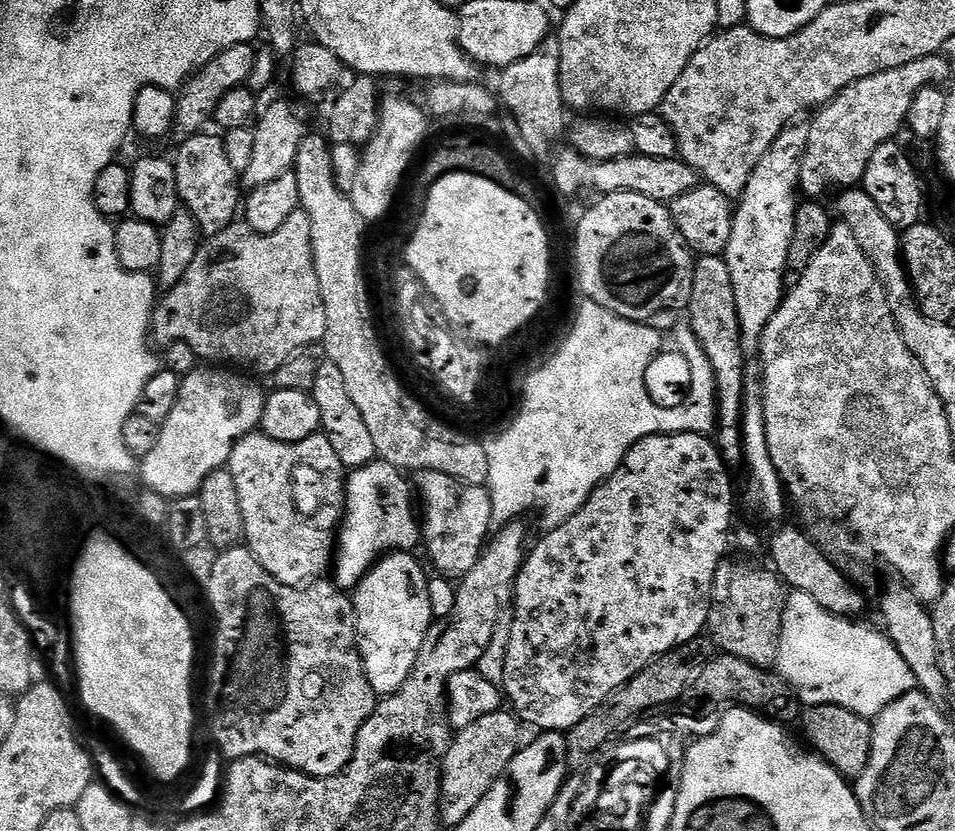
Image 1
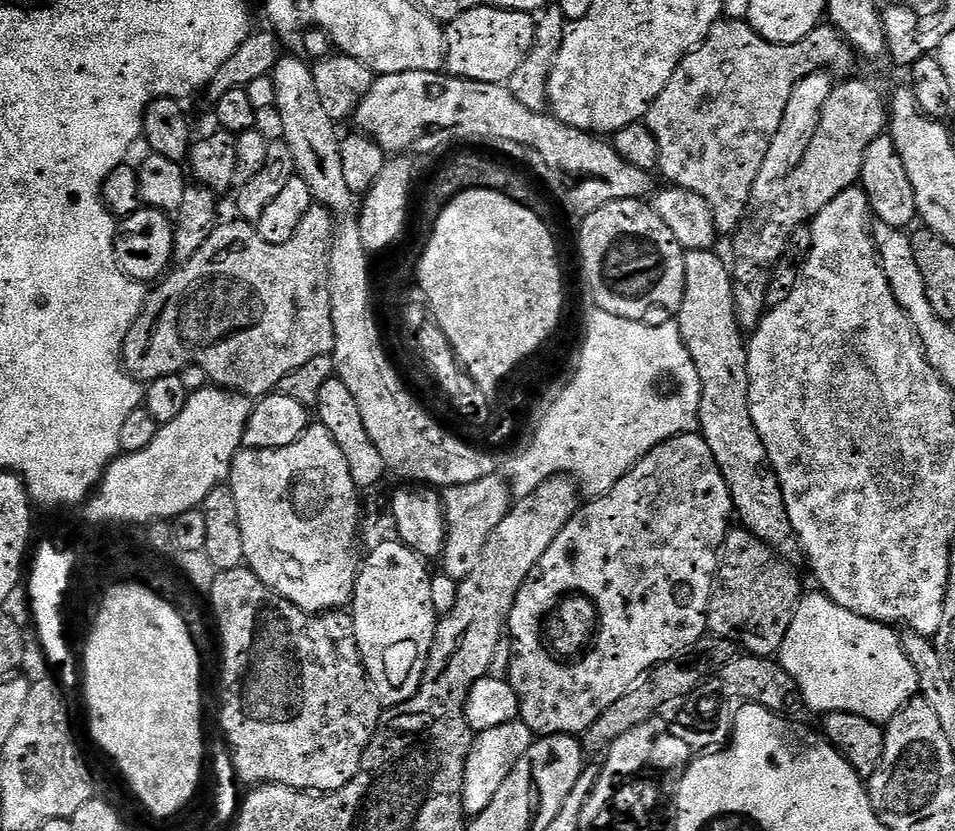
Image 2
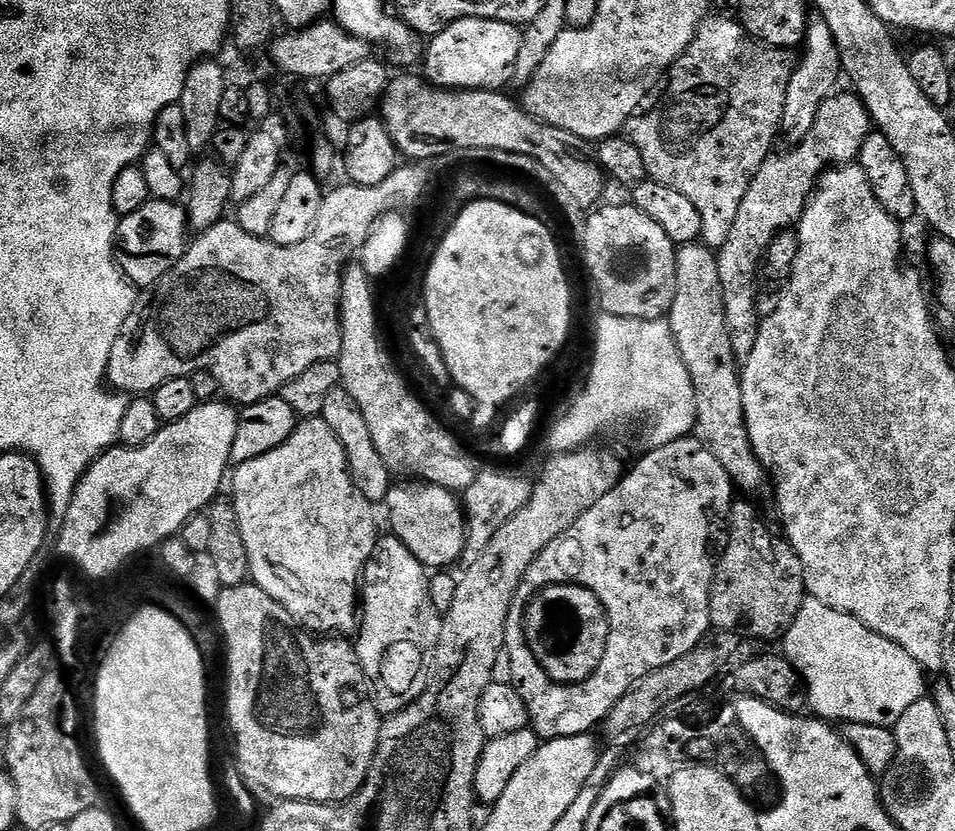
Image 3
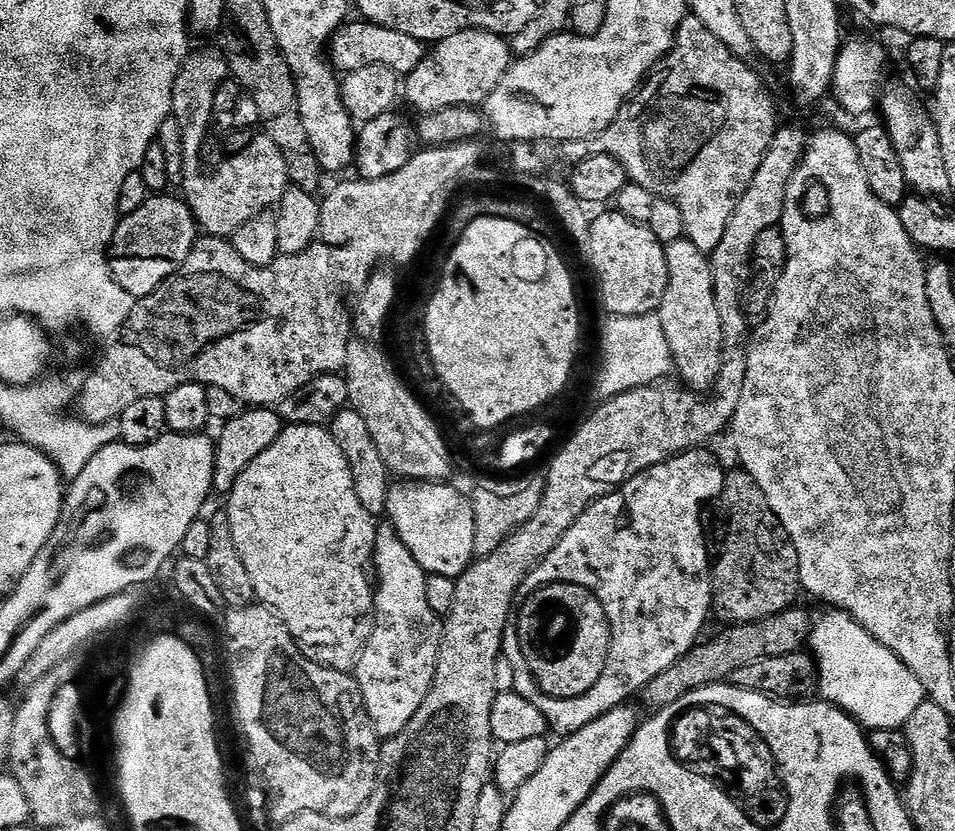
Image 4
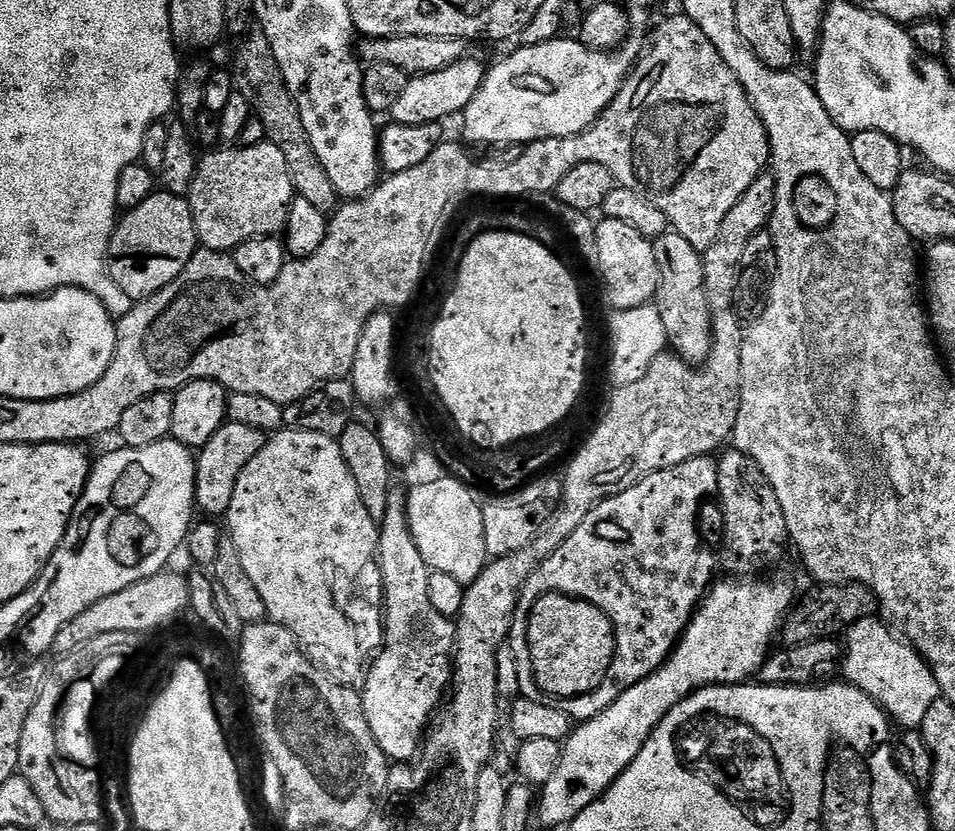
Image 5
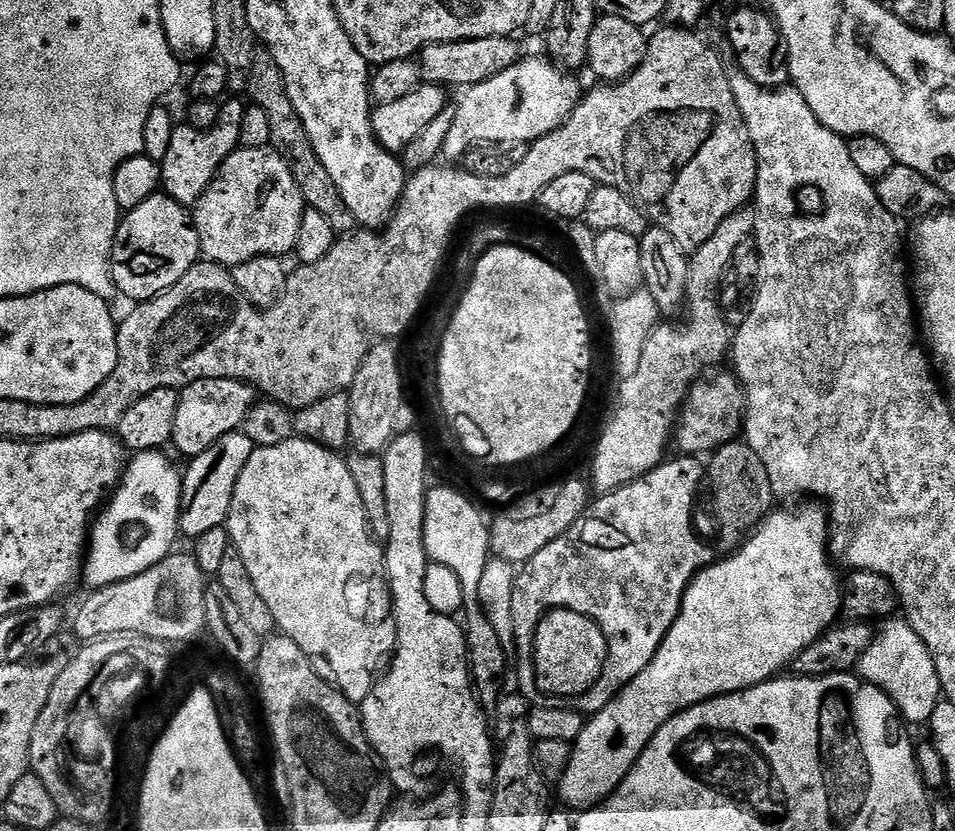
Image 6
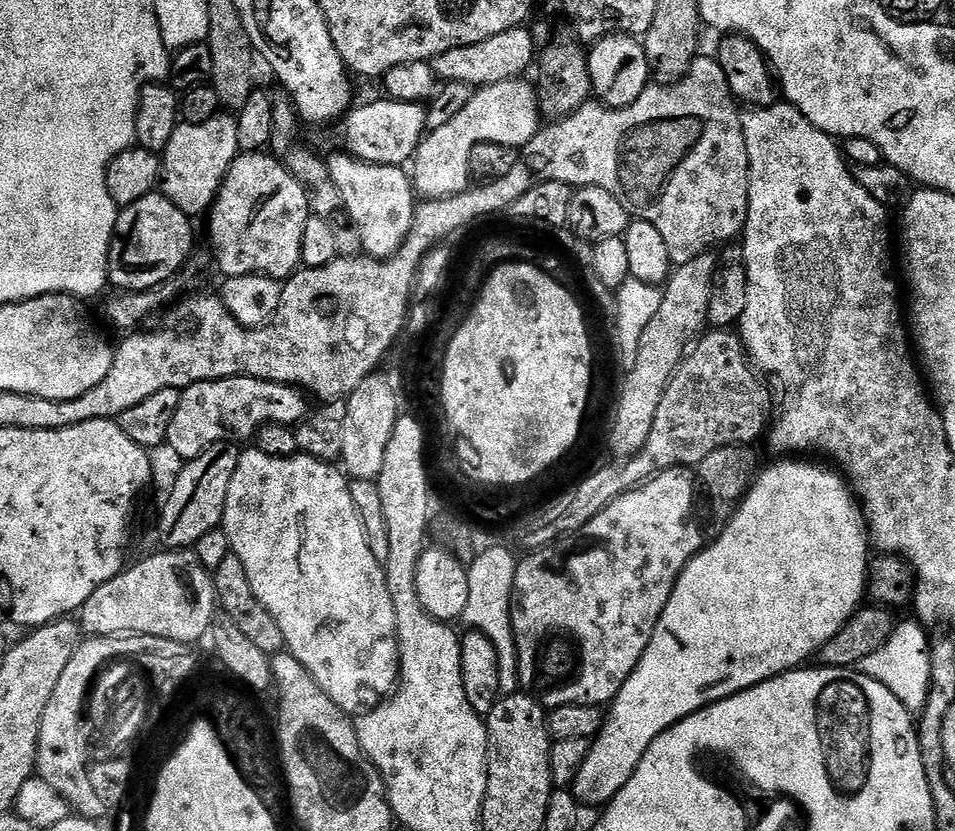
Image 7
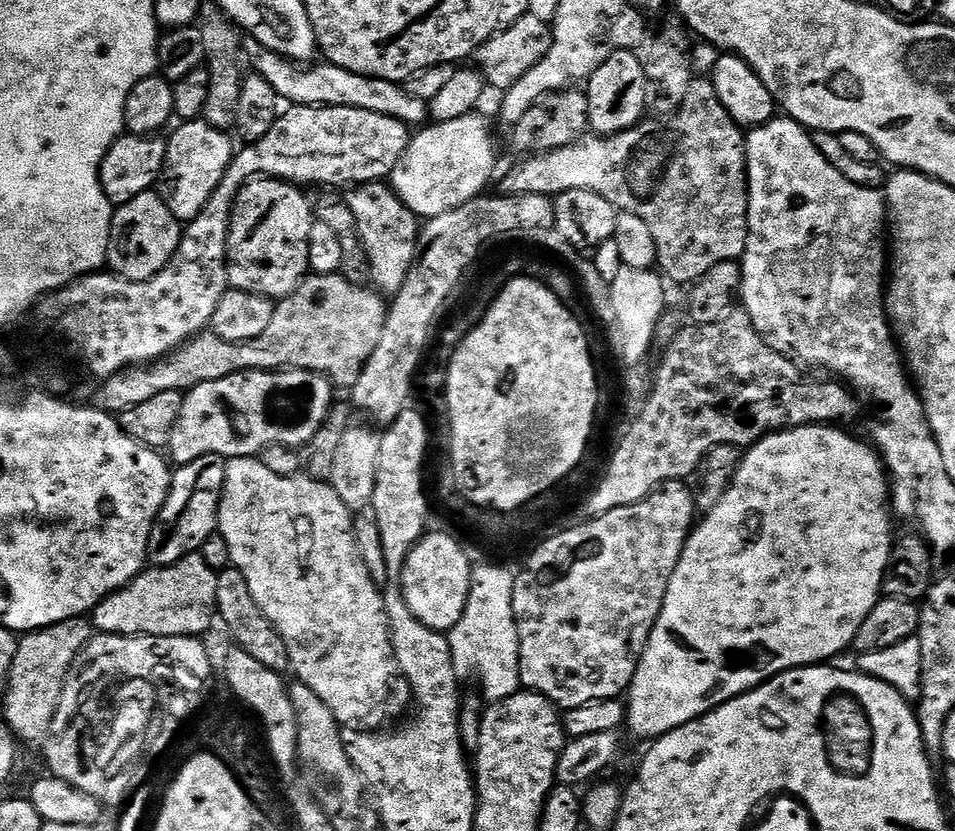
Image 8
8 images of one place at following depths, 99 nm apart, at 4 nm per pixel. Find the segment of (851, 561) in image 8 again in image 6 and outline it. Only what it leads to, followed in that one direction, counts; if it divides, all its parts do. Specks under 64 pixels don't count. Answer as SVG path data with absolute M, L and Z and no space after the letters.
M808 502L805 504L808 504L805 508L796 508L793 512L779 512L779 510L769 512L764 517L764 521L733 551L737 551L733 556L728 556L725 560L717 559L715 562L709 564L708 567L703 568L692 579L692 585L689 586L684 595L684 601L680 607L678 618L670 626L670 630L664 636L664 641L659 650L654 654L654 658L650 664L642 670L642 674L638 674L638 678L631 680L612 699L610 706L606 706L602 711L595 713L585 723L582 734L577 738L575 744L572 745L572 757L562 774L562 778L558 782L560 796L569 804L565 804L569 809L587 810L604 803L620 787L621 782L628 777L630 770L636 765L638 758L644 753L646 746L654 738L656 731L670 718L674 718L679 712L684 712L690 706L701 704L715 696L725 696L731 692L742 692L746 688L753 688L756 684L765 684L766 681L773 679L777 674L783 673L780 671L783 668L787 669L792 661L795 660L797 654L802 650L806 650L806 646L810 646L820 635L833 627L835 623L834 616L836 614L837 616L839 615L842 602L842 576L840 580L839 574L836 573L837 565L830 555L830 516L819 503Z

